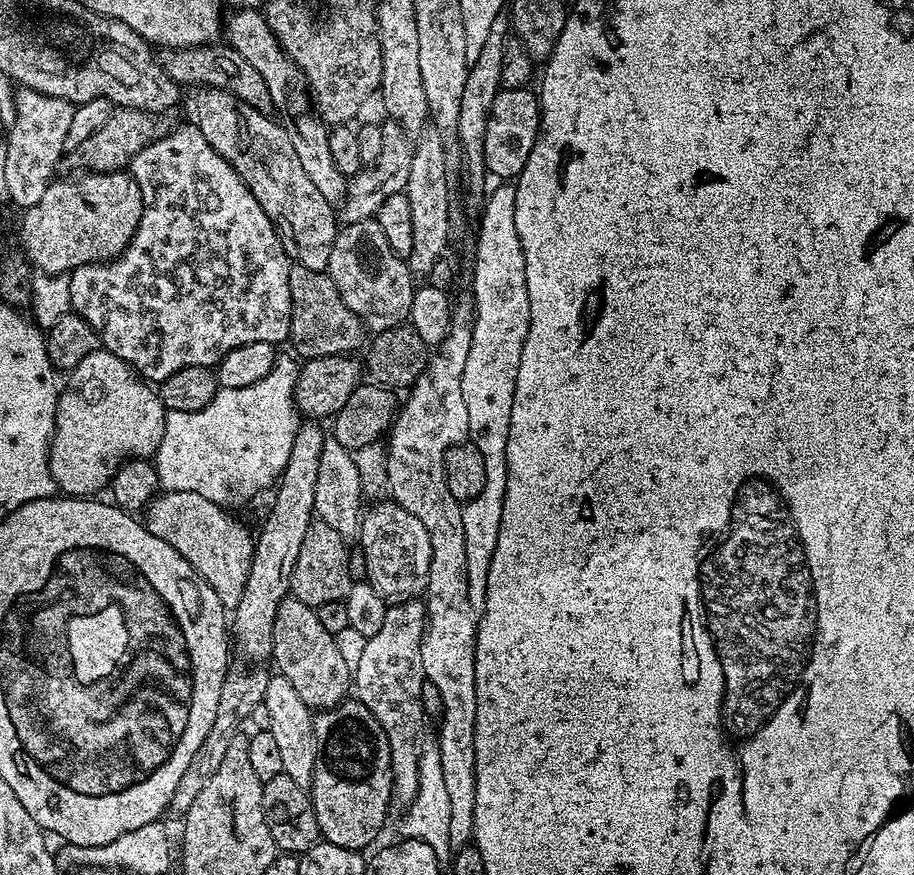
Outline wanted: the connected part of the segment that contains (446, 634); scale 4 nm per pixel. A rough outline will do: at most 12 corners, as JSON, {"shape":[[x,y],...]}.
{"shape":[[476,303],[390,429],[388,488],[430,534],[422,670],[444,713],[449,849],[473,843],[478,608],[444,452],[469,439]]}

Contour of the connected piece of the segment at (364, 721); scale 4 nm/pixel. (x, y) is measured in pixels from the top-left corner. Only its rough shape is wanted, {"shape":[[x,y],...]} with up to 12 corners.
{"shape":[[363,702],[317,711],[320,835],[360,852],[394,796],[392,747]]}

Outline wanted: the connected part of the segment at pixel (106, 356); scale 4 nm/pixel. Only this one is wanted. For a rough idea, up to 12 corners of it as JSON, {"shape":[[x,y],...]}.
{"shape":[[113,352],[59,393],[48,469],[68,498],[155,457],[166,409]]}

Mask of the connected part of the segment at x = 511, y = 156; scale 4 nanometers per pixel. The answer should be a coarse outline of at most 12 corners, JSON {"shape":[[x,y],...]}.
{"shape":[[500,89],[484,137],[487,171],[519,177],[539,136],[539,97]]}

